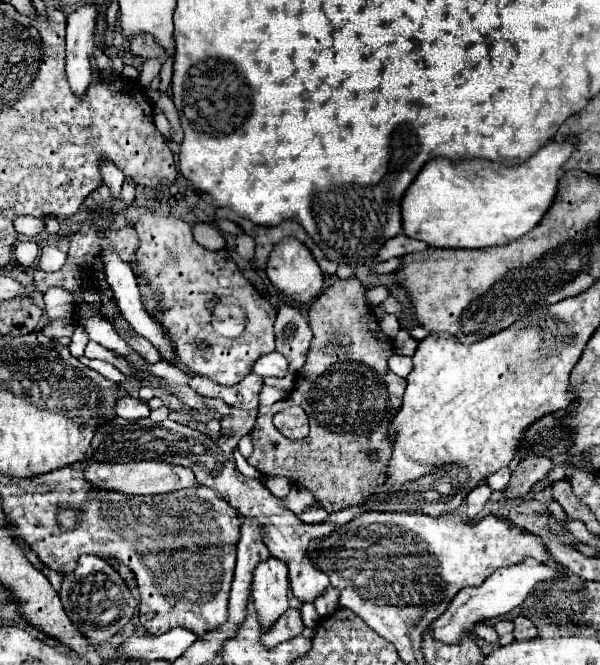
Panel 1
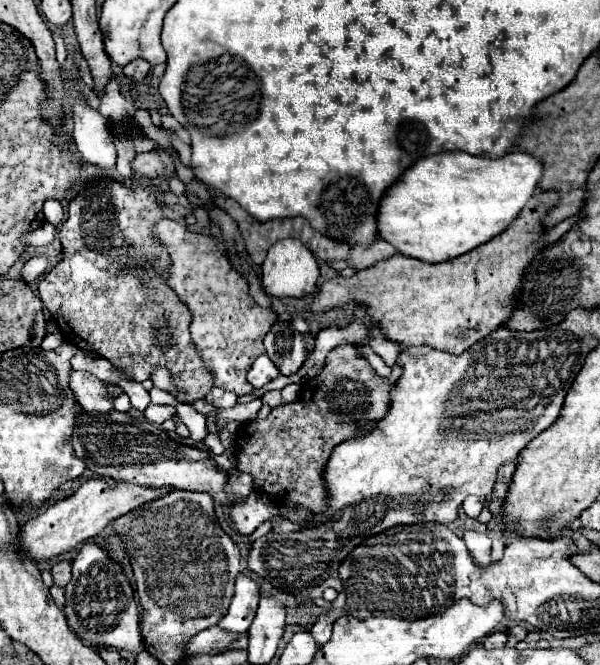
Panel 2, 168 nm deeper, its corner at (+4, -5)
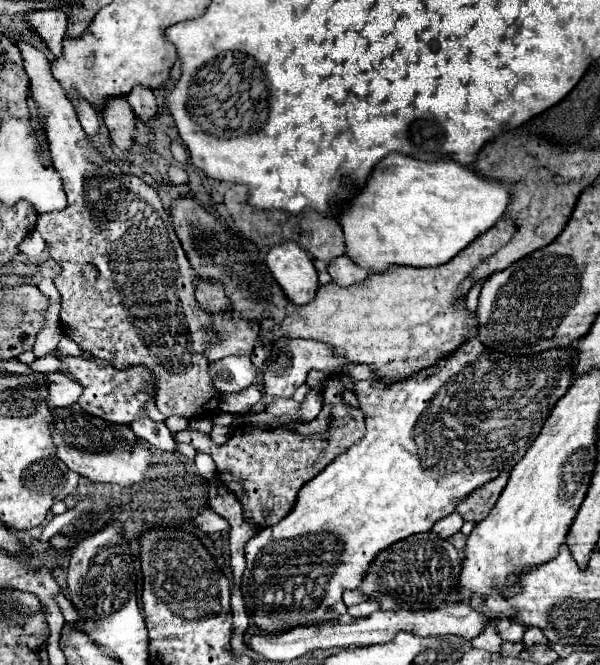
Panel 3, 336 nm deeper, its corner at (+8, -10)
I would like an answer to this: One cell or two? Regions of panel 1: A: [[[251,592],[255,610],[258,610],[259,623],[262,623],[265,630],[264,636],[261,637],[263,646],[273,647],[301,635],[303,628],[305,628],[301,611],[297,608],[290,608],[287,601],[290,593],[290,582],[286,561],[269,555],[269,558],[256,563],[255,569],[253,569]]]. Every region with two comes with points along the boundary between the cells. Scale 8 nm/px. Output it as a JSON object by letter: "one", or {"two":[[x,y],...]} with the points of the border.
{"A":{"two":[[289,608],[271,627],[265,630]]}}

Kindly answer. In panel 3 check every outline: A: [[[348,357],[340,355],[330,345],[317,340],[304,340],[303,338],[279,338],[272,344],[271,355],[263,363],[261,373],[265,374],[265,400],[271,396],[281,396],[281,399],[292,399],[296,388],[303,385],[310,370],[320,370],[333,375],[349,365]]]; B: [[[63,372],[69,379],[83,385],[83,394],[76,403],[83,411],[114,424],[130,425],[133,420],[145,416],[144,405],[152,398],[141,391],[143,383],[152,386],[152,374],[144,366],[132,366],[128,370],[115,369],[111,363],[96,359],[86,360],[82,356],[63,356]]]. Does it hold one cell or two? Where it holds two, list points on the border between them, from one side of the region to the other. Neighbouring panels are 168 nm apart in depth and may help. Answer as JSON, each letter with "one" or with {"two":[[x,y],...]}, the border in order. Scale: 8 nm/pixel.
{"A":"one","B":"one"}

